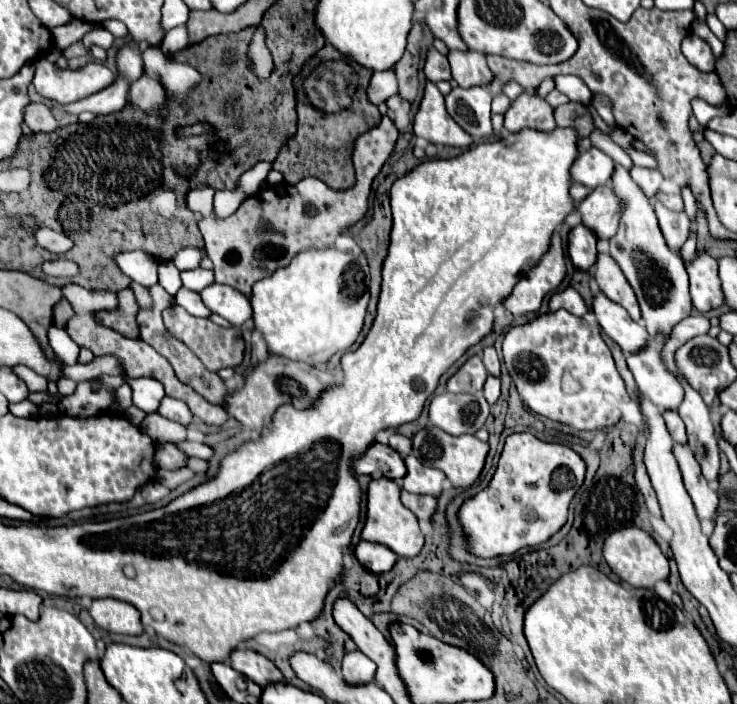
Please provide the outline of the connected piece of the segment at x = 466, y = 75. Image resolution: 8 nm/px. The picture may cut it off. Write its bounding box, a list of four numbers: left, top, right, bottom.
[448,50,492,88]

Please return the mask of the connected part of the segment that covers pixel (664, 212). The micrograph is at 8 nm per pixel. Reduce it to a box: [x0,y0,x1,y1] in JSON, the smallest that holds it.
[654,202,690,252]

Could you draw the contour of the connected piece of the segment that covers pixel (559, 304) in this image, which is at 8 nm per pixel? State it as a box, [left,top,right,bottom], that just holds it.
[548,286,588,316]

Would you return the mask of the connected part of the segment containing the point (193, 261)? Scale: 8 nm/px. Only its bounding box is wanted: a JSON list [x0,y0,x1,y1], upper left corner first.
[172,248,202,270]

